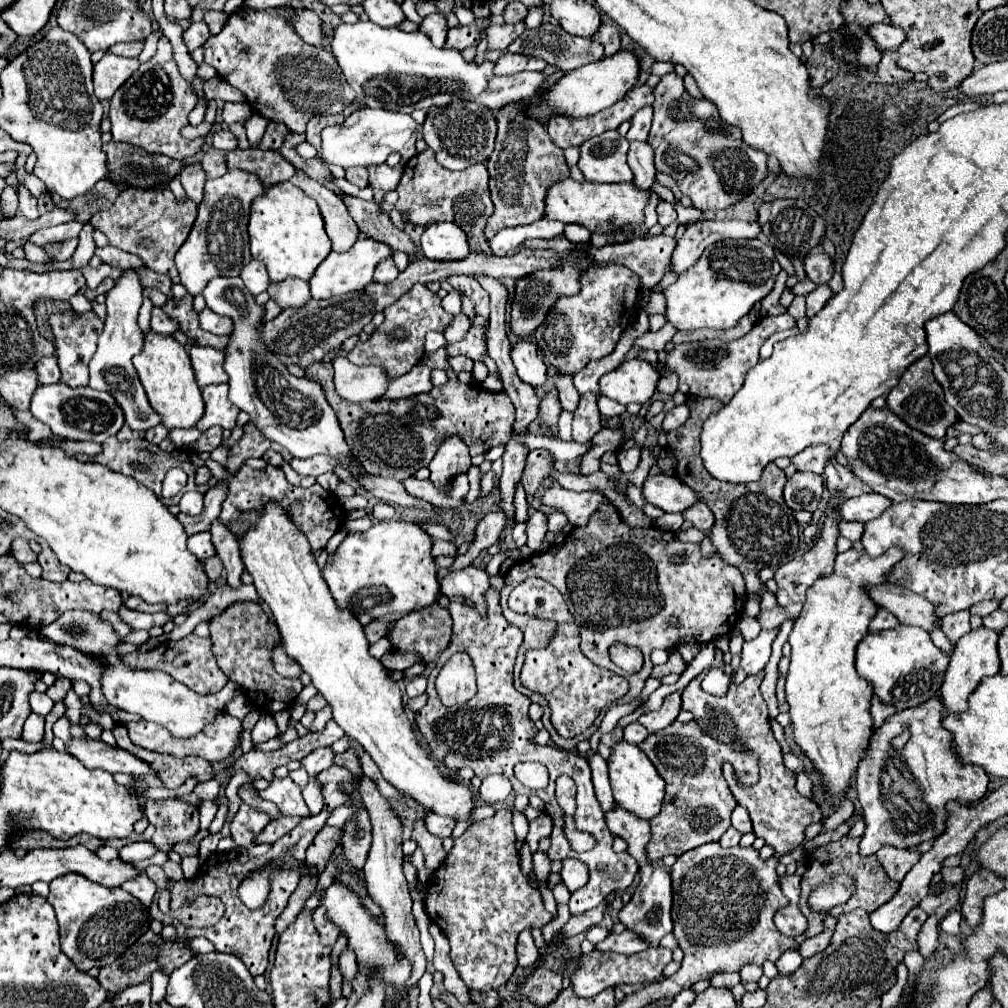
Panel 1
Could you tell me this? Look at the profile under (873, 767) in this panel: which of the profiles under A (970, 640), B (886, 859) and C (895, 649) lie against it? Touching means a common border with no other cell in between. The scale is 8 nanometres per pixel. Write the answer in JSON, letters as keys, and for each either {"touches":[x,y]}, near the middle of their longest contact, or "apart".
{"A":{"touches":[942,699]},"B":{"touches":[895,847]},"C":{"touches":[918,704]}}

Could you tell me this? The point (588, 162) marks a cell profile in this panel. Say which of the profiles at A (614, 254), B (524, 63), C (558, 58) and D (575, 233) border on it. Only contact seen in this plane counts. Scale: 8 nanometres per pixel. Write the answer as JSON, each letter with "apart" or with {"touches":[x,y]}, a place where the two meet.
{"A":"apart","B":"apart","C":"apart","D":"apart"}

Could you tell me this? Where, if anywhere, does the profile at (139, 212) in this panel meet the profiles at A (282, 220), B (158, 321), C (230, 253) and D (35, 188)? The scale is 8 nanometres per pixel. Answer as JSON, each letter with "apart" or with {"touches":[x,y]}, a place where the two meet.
{"A":"apart","B":"apart","C":{"touches":[184,242]},"D":"apart"}

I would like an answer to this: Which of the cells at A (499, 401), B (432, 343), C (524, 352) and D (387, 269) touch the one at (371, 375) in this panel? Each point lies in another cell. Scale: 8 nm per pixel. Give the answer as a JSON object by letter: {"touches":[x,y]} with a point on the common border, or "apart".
{"A":{"touches":[343,397]},"B":"apart","C":"apart","D":"apart"}

